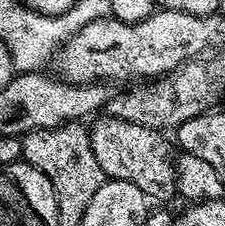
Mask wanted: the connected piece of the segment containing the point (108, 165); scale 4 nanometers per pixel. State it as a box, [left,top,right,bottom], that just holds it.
[89,114,178,202]

